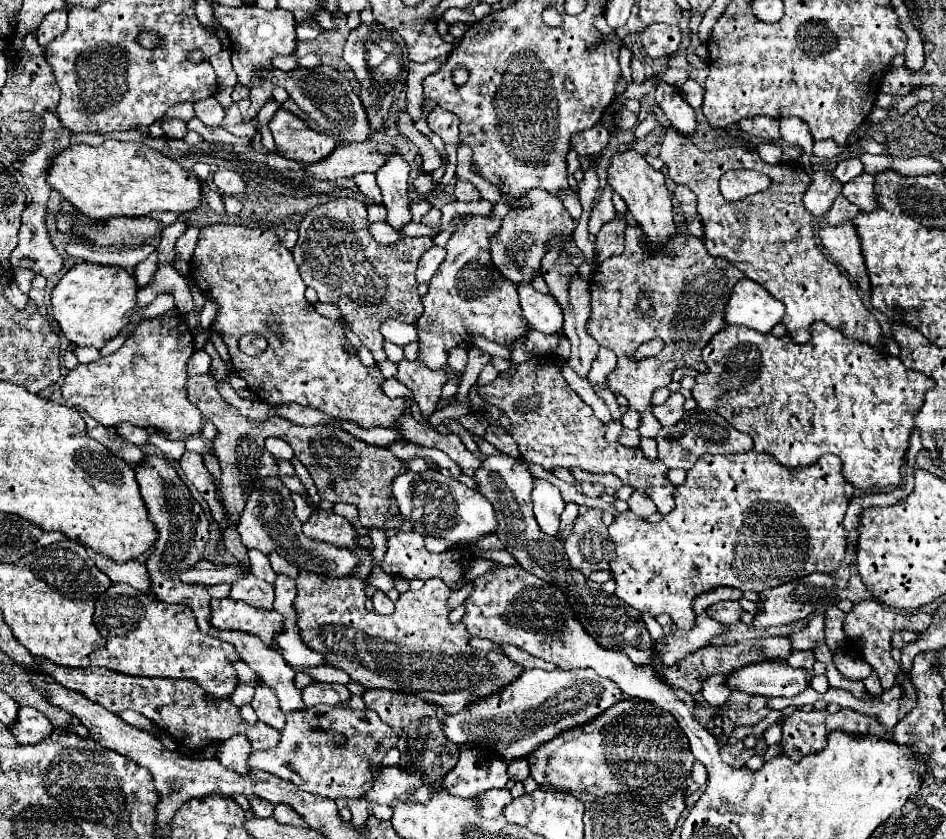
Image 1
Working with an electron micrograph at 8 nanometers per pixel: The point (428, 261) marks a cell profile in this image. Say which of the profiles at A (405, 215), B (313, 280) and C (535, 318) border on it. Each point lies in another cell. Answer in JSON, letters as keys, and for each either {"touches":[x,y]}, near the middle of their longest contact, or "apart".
{"A":"apart","B":{"touches":[417,264]},"C":"apart"}

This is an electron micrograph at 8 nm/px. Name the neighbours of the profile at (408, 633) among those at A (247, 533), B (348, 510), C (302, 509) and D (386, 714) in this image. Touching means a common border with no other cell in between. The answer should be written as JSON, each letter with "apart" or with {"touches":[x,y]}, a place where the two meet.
{"A":{"touches":[332,544]},"B":{"touches":[347,521]},"C":{"touches":[308,517]},"D":{"touches":[408,693]}}

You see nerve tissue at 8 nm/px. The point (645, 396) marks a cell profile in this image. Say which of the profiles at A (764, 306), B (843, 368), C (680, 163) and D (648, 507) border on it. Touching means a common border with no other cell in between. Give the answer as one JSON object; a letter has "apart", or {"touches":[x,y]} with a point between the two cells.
{"A":{"touches":[728,299]},"B":{"touches":[703,348]},"C":{"touches":[723,259]},"D":"apart"}

